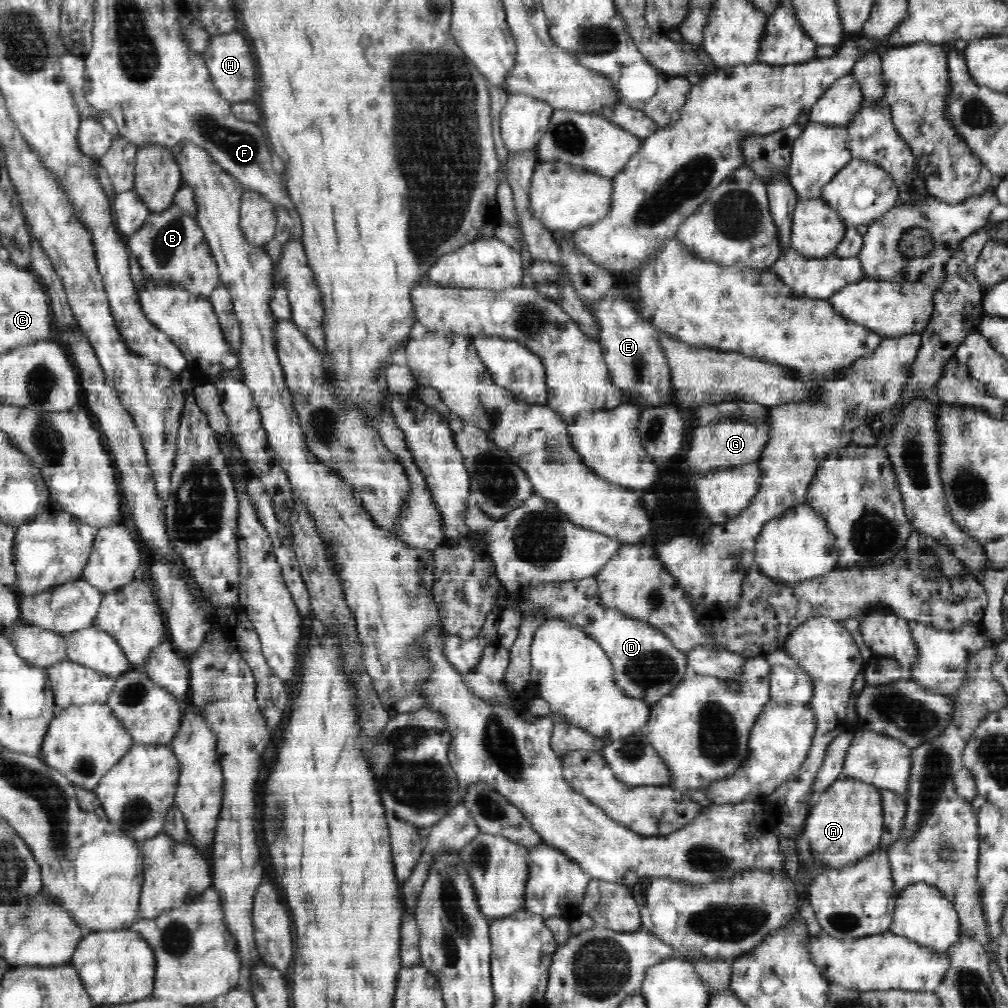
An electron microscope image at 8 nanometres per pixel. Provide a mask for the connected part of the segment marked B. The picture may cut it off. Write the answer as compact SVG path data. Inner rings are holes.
M175 203L162 214L150 214L140 230L125 239L129 253L136 256L143 274L152 277L158 285L176 285L209 298L212 290L221 284L216 259L197 218L189 217Z

